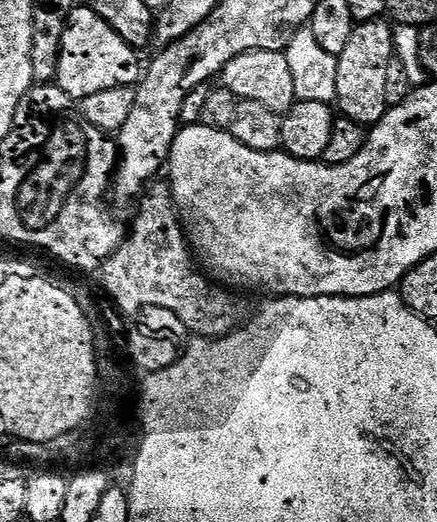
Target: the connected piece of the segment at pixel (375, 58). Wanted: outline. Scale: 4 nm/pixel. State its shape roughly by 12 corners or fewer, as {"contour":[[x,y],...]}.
{"contour":[[384,20],[356,26],[337,57],[349,118],[372,127],[389,112]]}

